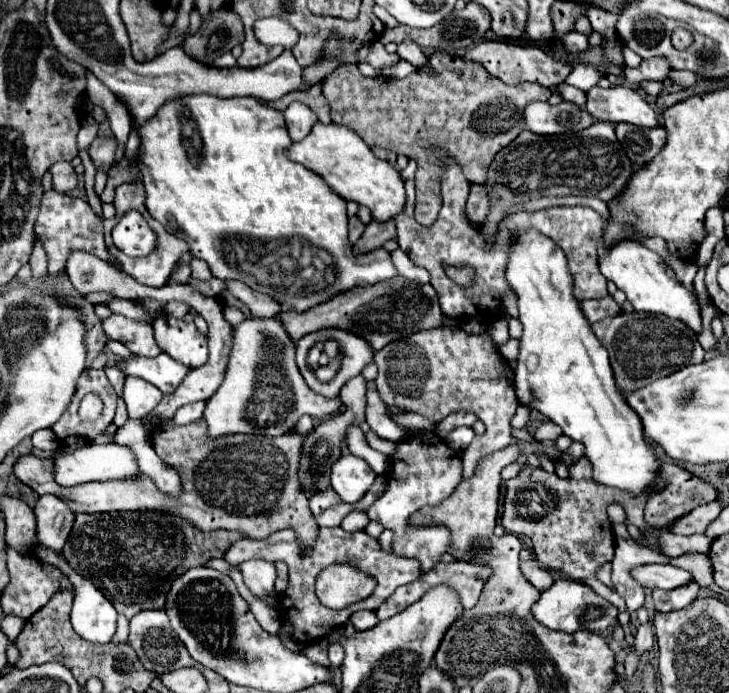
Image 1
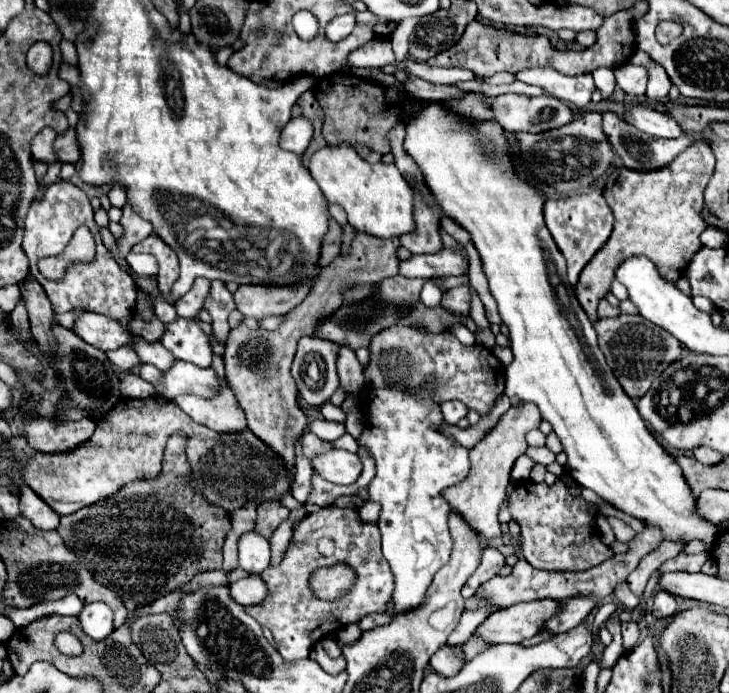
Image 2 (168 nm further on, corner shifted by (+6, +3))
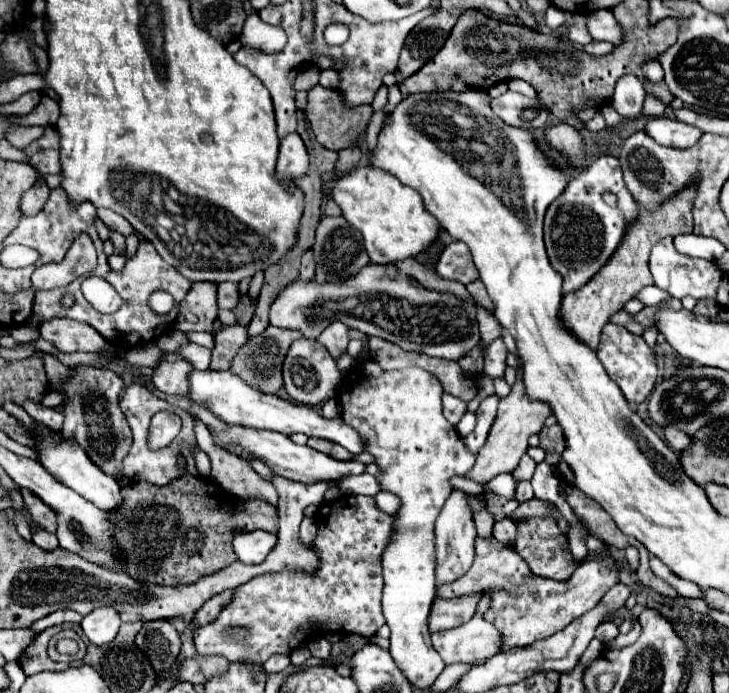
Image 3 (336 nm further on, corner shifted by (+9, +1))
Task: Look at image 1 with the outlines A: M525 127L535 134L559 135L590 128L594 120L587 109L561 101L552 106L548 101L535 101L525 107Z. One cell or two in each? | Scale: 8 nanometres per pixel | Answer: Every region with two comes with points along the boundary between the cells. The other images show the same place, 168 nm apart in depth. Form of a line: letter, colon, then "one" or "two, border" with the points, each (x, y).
A: one

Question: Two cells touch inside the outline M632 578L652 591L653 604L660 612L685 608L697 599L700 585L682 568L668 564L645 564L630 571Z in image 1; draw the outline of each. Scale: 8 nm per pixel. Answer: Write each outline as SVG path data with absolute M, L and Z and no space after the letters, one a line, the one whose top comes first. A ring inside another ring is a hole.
M645 564L630 571L632 578L644 588L671 590L688 585L693 575L682 568L668 564Z
M694 579L688 585L677 587L677 589L653 589L652 598L654 607L660 610L660 612L672 612L673 610L685 608L690 602L697 599L697 594L699 594L700 590L699 587L699 583Z

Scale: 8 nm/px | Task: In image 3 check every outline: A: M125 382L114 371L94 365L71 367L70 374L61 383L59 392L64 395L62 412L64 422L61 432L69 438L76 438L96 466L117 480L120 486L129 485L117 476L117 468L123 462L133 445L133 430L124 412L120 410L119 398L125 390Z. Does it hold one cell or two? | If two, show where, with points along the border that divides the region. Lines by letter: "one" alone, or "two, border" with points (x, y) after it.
A: one

